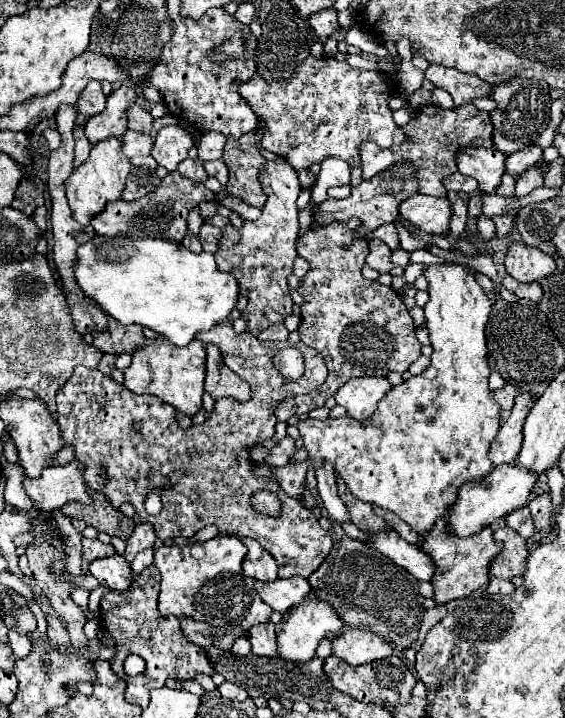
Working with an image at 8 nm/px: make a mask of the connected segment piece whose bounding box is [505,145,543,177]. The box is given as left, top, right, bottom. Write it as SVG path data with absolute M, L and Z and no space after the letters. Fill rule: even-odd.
M527 145L523 151L517 151L517 153L511 153L507 159L505 159L505 173L509 175L521 175L527 167L535 165L541 157L543 149L537 147L537 145Z

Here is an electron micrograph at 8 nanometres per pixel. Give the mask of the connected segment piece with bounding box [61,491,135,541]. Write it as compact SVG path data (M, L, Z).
M91 491L93 503L91 505L83 505L83 503L67 503L61 511L67 517L73 519L81 519L87 525L93 525L97 531L103 531L111 537L121 537L123 541L127 541L135 529L135 521L131 517L125 517L123 513L119 513L117 507L111 507L109 499L103 495L97 495Z

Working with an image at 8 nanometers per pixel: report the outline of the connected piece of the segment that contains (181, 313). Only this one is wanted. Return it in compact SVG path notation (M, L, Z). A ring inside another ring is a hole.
M95 235L77 249L75 259L75 279L85 297L97 301L95 305L121 325L141 325L153 329L159 337L171 341L177 347L185 347L195 339L199 331L211 329L229 317L237 303L239 287L233 275L221 273L217 269L211 253L191 253L181 247L181 243L163 239L127 239L127 237L101 237Z

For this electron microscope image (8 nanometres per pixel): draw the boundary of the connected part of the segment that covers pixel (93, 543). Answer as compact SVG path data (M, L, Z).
M83 539L83 565L81 565L81 571L87 573L89 571L89 563L93 559L111 557L111 555L115 555L113 545L105 545L99 539Z

